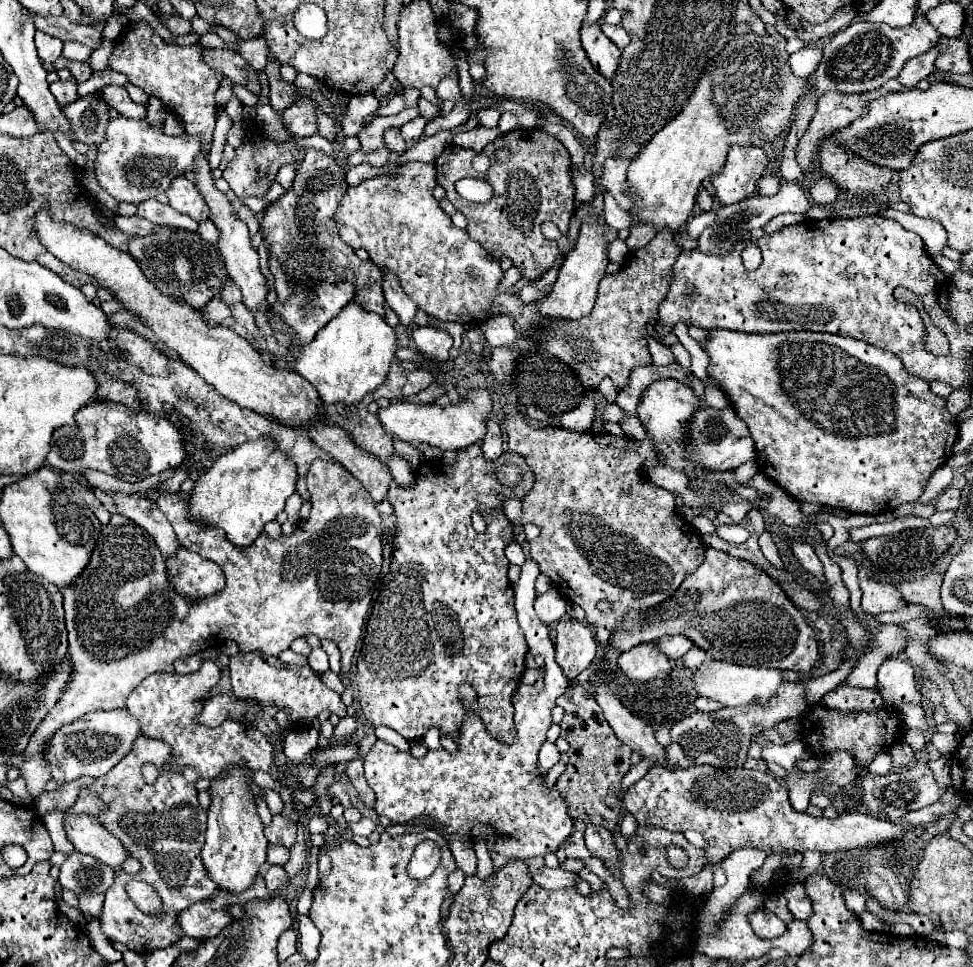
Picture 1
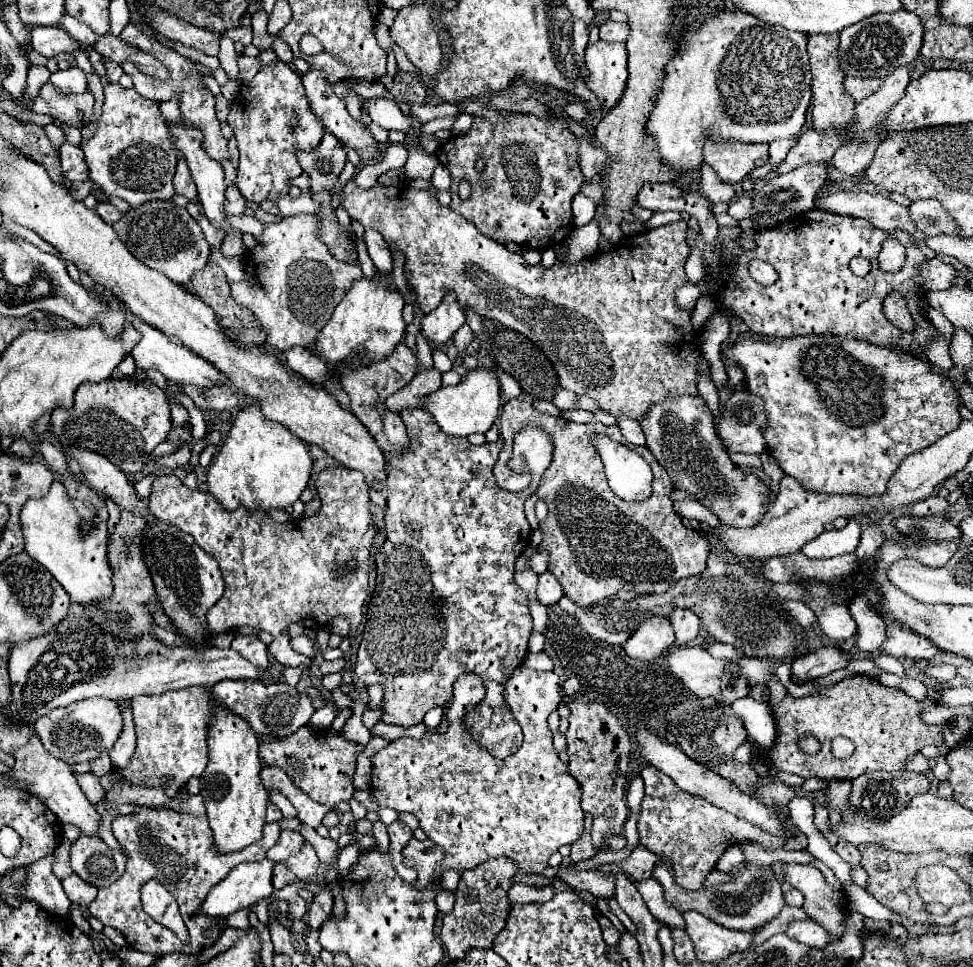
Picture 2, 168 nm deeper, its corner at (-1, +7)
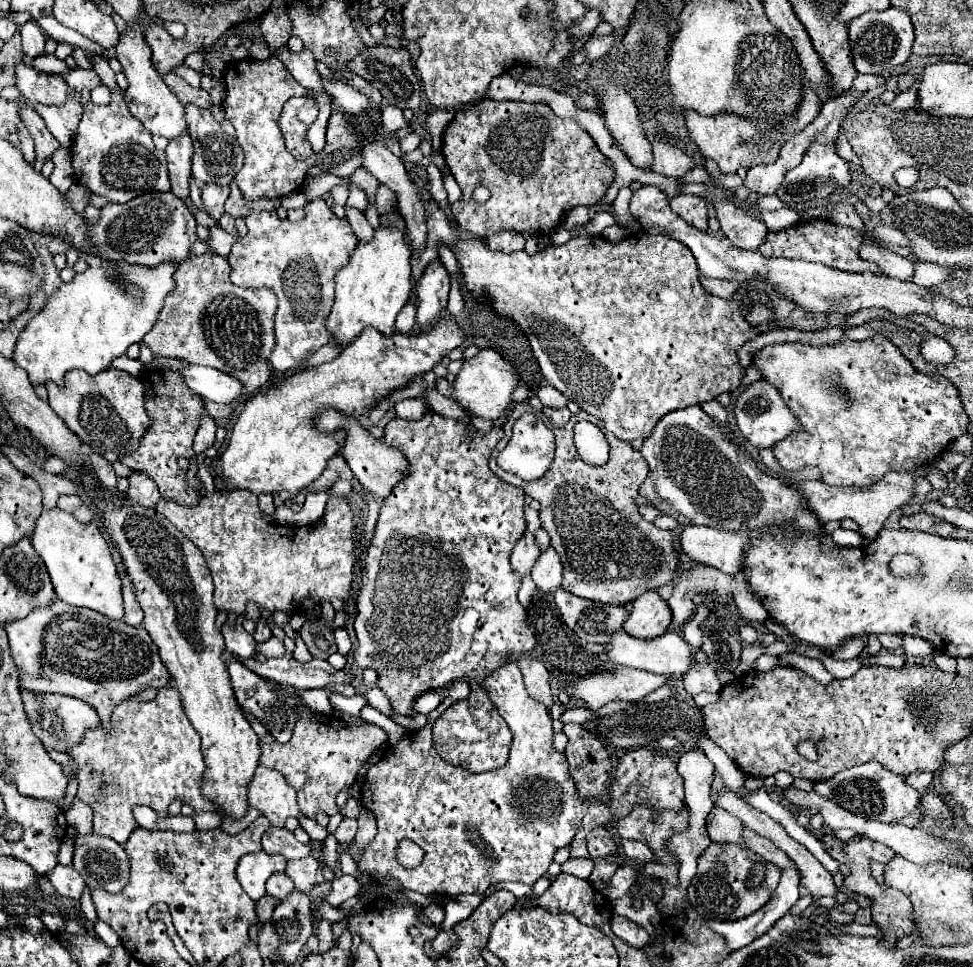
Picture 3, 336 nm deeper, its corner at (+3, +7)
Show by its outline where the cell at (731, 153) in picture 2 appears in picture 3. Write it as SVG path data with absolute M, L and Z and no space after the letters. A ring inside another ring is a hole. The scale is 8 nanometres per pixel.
M805 84L803 100L797 108L797 116L791 118L791 122L755 122L747 118L739 118L735 114L717 114L717 116L699 116L695 112L685 114L685 124L689 128L689 134L693 142L699 146L703 158L713 160L723 174L735 174L739 168L753 168L759 164L773 164L779 156L781 146L785 144L785 138L789 132L803 130L809 122L813 122L821 110L821 100L817 92L811 90L809 84Z

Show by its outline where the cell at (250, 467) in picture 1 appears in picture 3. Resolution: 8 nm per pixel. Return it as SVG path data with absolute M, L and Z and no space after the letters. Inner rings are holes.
M439 320L433 328L423 330L419 334L399 334L395 332L391 338L383 338L377 330L365 328L349 346L343 348L343 352L321 366L305 368L301 372L295 372L293 376L283 378L279 384L271 386L263 394L253 396L243 412L239 414L227 450L221 456L221 480L227 488L237 488L237 490L249 490L253 494L279 494L279 492L289 492L291 496L299 494L303 488L307 488L313 480L321 476L321 472L327 466L327 460L339 452L343 446L341 442L345 440L345 434L323 434L315 430L313 418L319 408L335 408L345 414L355 414L363 412L365 408L373 408L379 398L389 394L391 390L397 390L405 386L409 380L415 376L429 372L445 354L449 354L453 348L459 348L463 344L465 336L463 330L457 326L455 320Z

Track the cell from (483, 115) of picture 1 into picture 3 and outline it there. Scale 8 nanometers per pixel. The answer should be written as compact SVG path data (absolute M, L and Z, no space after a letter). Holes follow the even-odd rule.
M409 132L405 138L399 140L403 152L411 152L411 150L415 150L415 148L419 146L419 142L421 142L421 136L419 136L417 132Z

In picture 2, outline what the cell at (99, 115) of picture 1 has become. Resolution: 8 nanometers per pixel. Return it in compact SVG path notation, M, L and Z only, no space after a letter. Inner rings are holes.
M49 82L41 86L31 110L37 114L49 114L63 124L83 128L83 124L93 118L93 94L87 90L83 94L61 94Z

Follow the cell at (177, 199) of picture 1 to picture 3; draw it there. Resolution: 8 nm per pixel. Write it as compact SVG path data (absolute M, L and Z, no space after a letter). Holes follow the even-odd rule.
M183 134L175 140L169 140L167 146L167 166L169 166L169 180L171 192L185 200L189 196L189 180L191 180L191 156L193 146L189 134Z

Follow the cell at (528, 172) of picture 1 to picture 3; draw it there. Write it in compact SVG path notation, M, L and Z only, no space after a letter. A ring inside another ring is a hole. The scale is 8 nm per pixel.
M483 98L481 102L455 114L453 122L443 132L441 154L463 192L461 200L451 204L451 214L461 230L479 238L487 238L503 230L539 232L549 236L563 224L563 218L571 208L597 204L615 178L614 168L609 166L609 160L599 152L593 138L583 132L573 118L559 118L553 114L545 102L527 104ZM477 184L487 186L491 192L491 198L485 204L477 204L471 198Z

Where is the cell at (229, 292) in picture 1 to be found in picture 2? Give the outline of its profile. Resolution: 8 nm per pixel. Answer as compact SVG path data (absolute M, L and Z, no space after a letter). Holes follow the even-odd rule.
M233 230L231 234L227 234L223 246L221 246L221 252L223 256L231 258L231 256L241 256L245 252L245 244L241 242L241 232L239 230Z

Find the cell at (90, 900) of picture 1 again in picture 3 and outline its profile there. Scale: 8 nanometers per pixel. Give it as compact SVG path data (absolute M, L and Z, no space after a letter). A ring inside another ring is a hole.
M55 866L49 872L49 882L53 884L53 888L57 890L59 896L63 898L71 898L71 900L79 900L83 890L85 890L85 880L81 878L81 874L73 868L73 866Z

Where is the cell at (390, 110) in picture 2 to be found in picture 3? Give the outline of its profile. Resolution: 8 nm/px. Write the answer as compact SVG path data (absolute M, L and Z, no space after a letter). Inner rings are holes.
M323 78L323 86L325 90L335 98L335 102L345 110L349 112L351 116L357 116L357 114L365 114L371 110L371 102L365 94L361 94L359 90L355 90L351 84L343 84L339 80L335 82L329 82Z

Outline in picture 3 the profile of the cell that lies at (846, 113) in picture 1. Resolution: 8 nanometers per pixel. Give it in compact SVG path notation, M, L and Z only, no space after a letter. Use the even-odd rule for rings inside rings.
M859 74L855 80L853 80L853 86L851 90L853 92L867 92L871 88L877 88L885 84L885 78L883 76L873 76L873 74Z

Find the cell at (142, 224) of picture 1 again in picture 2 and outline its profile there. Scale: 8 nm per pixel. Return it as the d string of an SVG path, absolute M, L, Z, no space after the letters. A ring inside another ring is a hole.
M99 202L99 204L95 206L95 212L97 212L107 224L113 224L113 222L121 220L121 212L119 212L117 208L113 208L109 202Z

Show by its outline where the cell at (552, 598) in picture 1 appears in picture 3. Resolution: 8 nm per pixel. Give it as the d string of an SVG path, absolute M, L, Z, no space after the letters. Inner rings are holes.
M549 548L537 558L531 578L541 592L555 592L563 580L561 572L563 572L563 566L561 566L559 556L553 548Z

